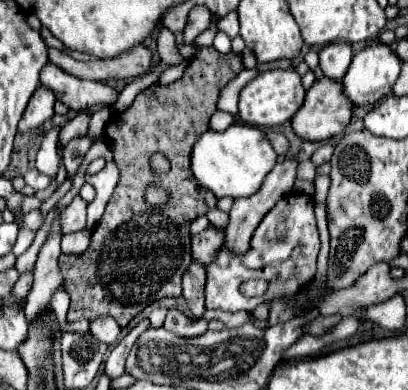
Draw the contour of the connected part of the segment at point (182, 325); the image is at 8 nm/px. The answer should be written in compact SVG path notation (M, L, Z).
M170 309L164 321L164 327L180 337L198 337L208 329L208 323L204 317L190 319L184 313L180 313L178 309Z

